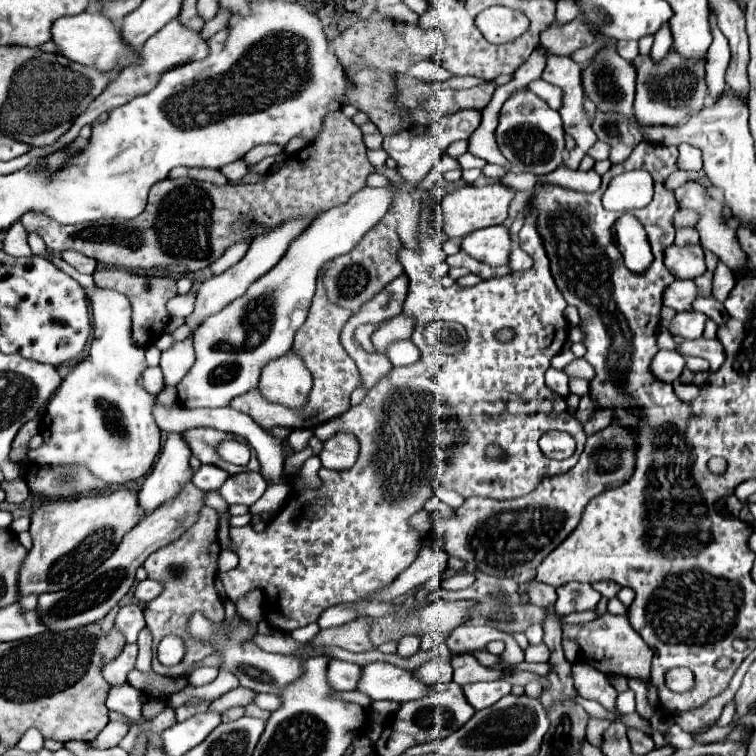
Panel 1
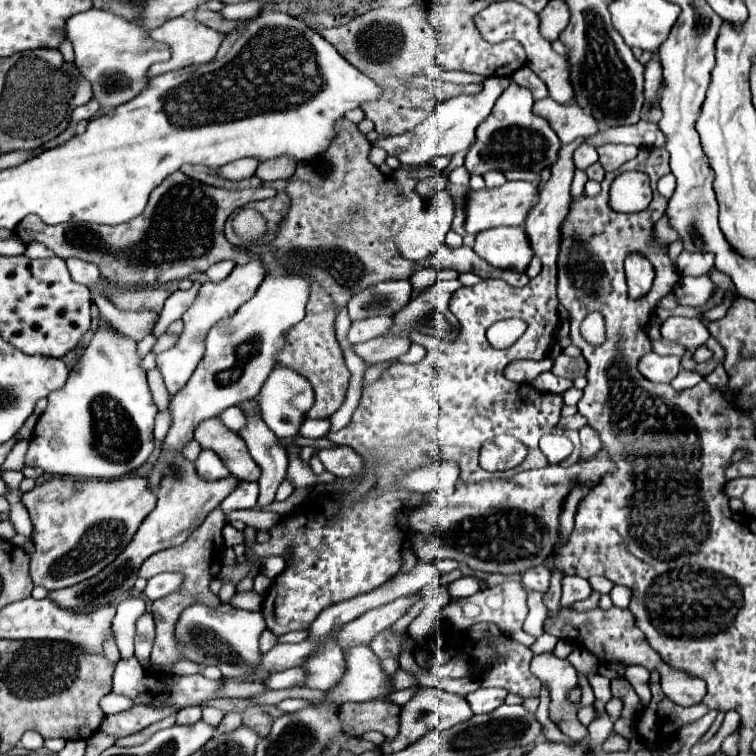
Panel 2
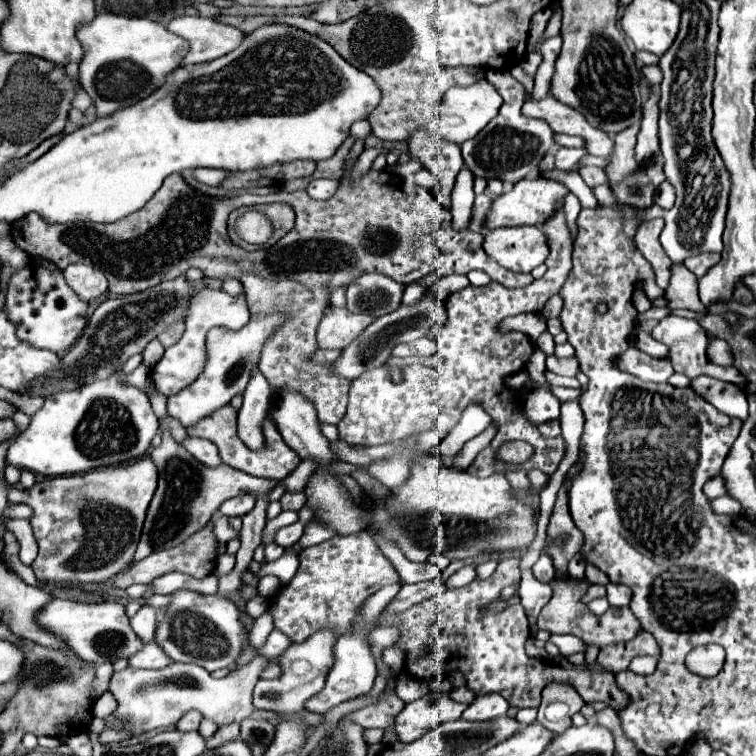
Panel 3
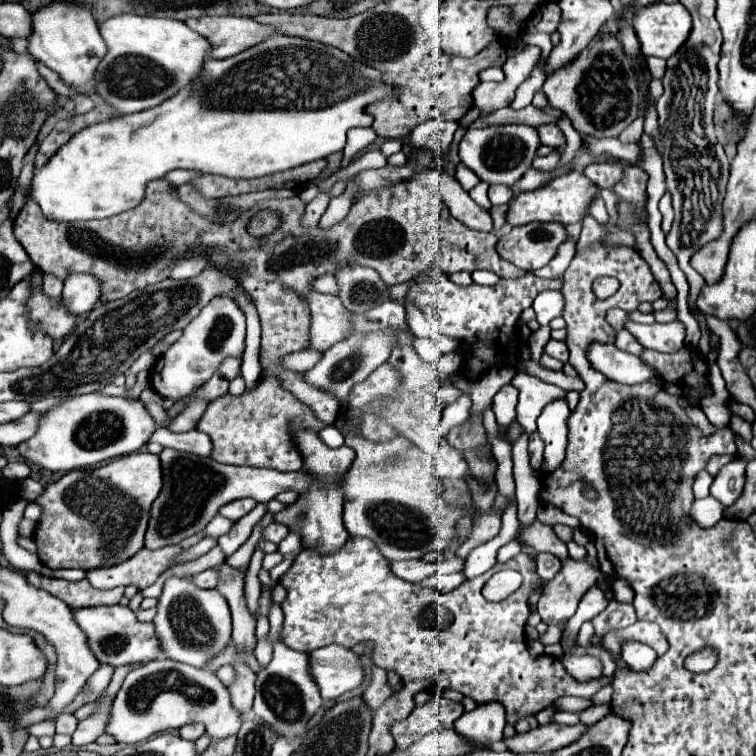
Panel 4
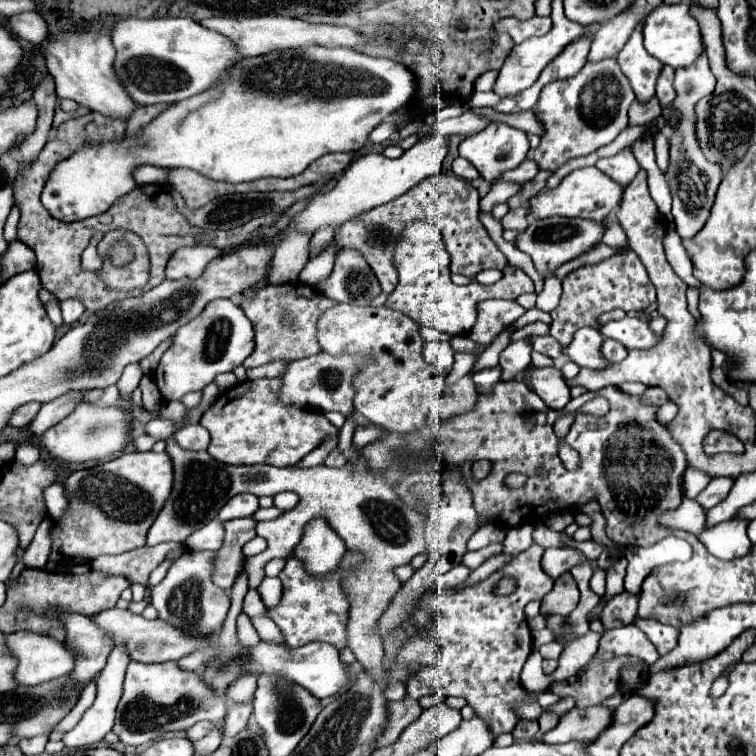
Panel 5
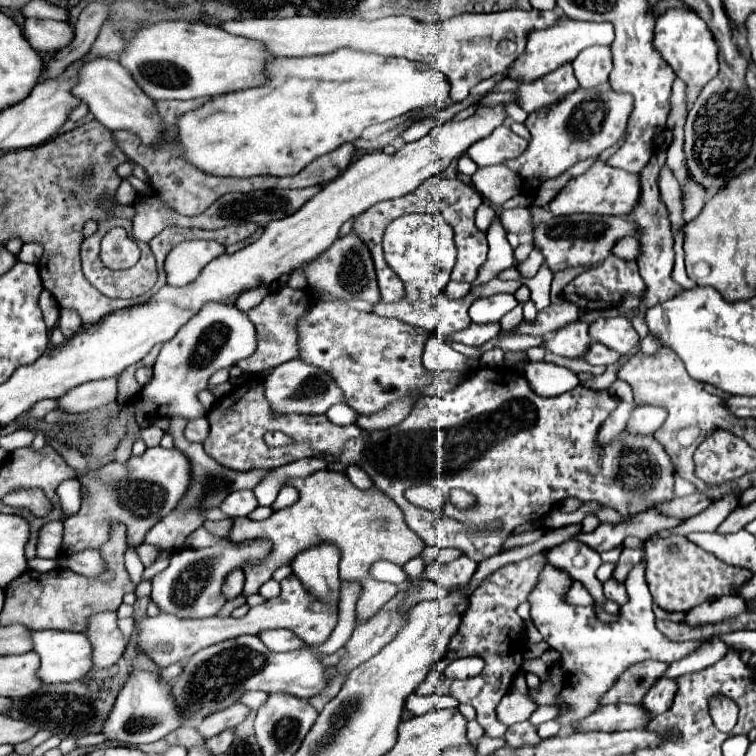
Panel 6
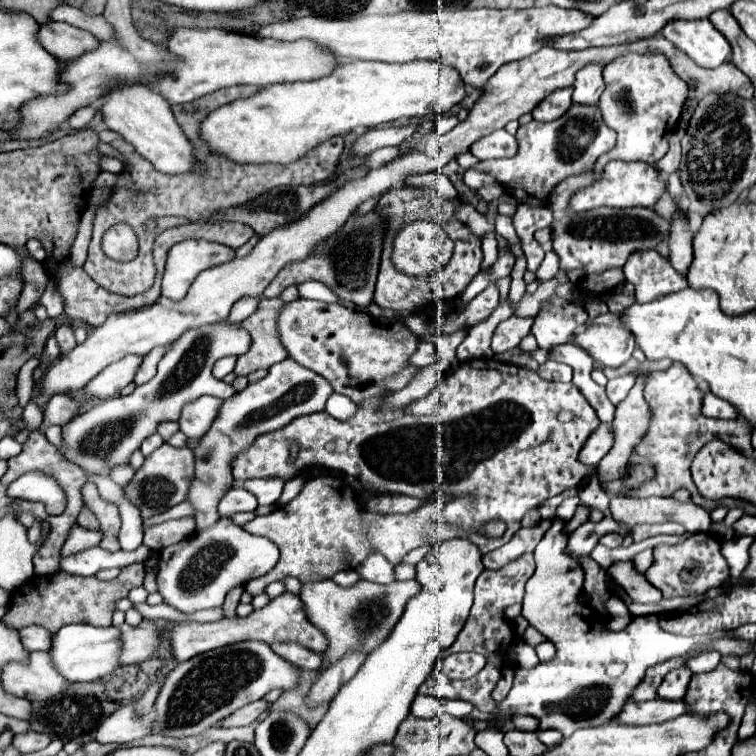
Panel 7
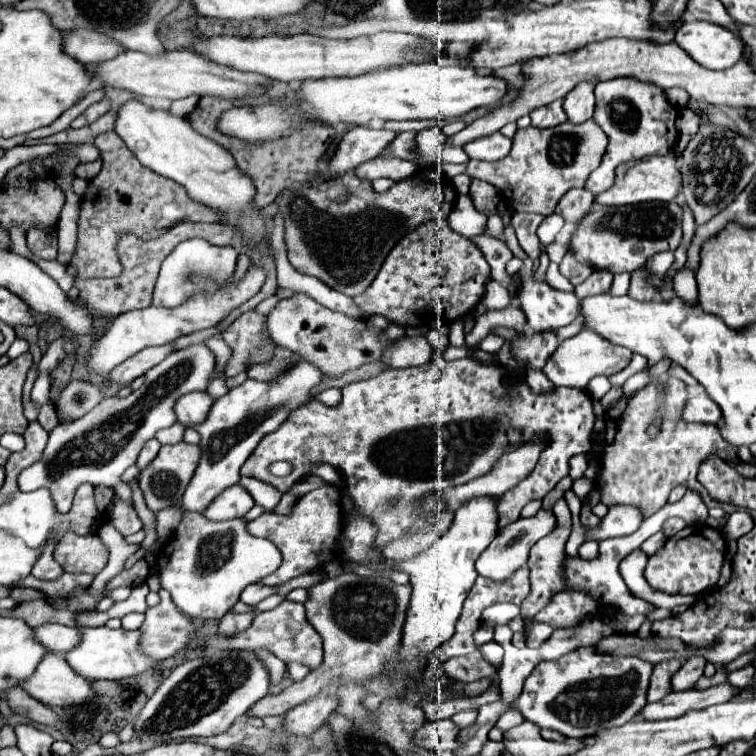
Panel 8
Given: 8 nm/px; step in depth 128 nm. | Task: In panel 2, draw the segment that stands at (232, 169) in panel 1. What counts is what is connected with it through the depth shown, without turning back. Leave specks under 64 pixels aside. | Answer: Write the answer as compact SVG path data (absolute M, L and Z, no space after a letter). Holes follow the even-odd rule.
M281 156L258 165L255 175L262 181L288 179L295 171L297 161L291 156Z

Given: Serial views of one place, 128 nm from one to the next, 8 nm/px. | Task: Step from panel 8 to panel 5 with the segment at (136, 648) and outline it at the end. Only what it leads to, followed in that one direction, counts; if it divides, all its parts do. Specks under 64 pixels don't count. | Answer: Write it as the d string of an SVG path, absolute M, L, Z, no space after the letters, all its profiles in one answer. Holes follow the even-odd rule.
M16 632L16 634L8 634L6 642L8 642L8 654L18 658L16 680L22 686L36 686L42 682L50 682L68 676L74 670L76 654L66 646L66 642L60 642L54 636L36 634L36 632Z

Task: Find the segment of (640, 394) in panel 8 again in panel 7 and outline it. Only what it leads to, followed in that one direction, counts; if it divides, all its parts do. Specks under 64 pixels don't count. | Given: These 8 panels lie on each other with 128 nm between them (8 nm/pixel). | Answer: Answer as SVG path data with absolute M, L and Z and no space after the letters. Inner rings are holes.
M674 362L664 372L650 372L648 386L644 390L644 400L648 402L652 410L650 426L640 440L640 444L630 454L630 466L650 464L654 468L654 478L642 482L638 488L630 488L628 494L634 498L646 498L646 496L672 496L678 488L686 488L692 494L692 500L706 510L712 510L714 504L700 496L698 488L692 482L690 476L690 462L696 453L708 442L718 438L722 442L728 442L736 448L750 450L750 434L744 430L744 422L732 420L732 422L720 422L714 418L704 418L700 414L700 398L702 392L698 390L694 378L688 374L688 370Z

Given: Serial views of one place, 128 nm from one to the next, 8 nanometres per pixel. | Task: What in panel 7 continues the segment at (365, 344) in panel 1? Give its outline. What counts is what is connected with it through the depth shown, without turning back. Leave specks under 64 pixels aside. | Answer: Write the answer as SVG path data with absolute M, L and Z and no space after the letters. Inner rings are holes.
M262 298L258 304L258 310L240 322L240 328L248 330L252 344L246 354L238 356L234 374L236 376L248 376L250 372L258 368L270 368L272 364L288 358L288 352L284 346L280 346L278 334L276 334L276 314L284 308L284 302L280 298L268 300Z

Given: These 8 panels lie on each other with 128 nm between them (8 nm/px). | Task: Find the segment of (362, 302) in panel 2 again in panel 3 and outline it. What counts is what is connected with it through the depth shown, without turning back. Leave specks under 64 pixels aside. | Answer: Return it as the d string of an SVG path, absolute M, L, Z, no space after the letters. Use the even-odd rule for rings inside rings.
M362 274L346 286L346 308L378 318L400 306L402 292L404 284L384 274Z

